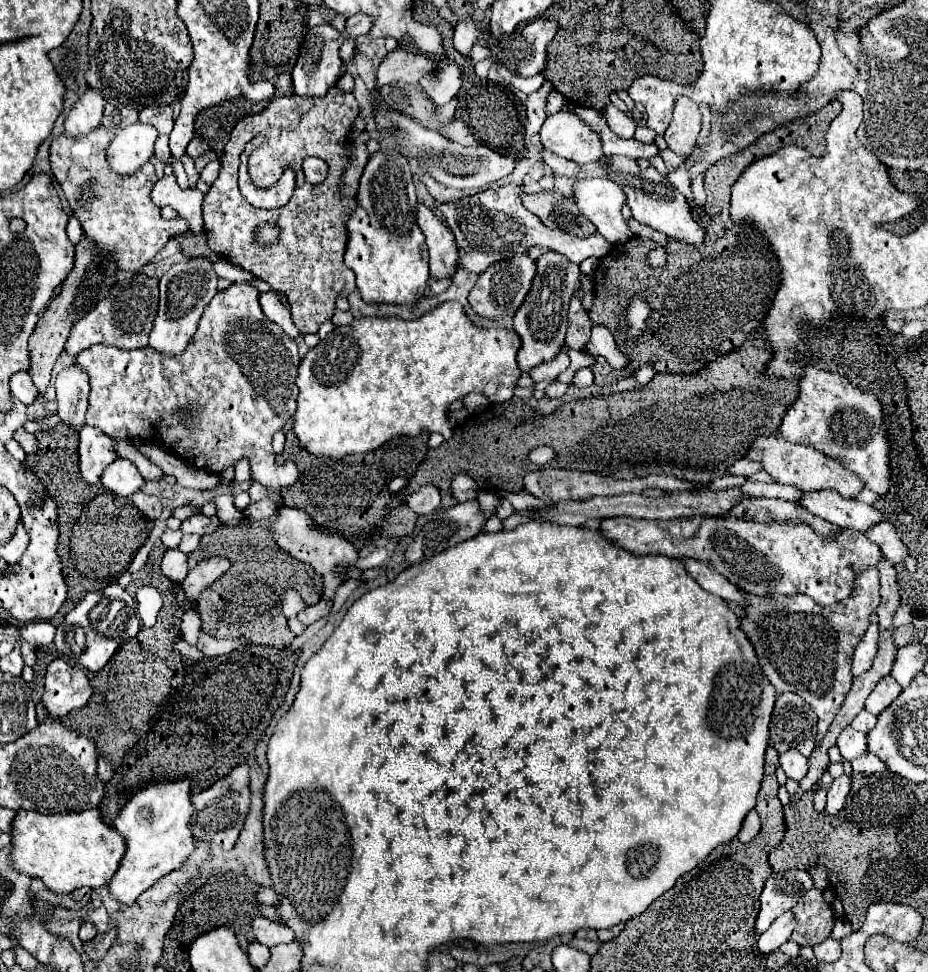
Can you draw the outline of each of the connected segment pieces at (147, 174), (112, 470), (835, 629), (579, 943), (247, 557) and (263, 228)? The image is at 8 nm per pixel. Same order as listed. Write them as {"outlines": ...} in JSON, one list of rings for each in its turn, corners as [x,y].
{"outlines":[[[[104,128],[96,130],[94,134],[86,134],[86,138],[70,138],[70,136],[64,136],[64,134],[54,138],[54,142],[50,146],[52,174],[58,180],[60,188],[64,190],[64,196],[66,196],[74,216],[80,220],[84,236],[90,238],[100,250],[106,250],[110,256],[114,256],[120,272],[130,270],[130,272],[142,274],[144,266],[168,244],[168,240],[176,234],[180,234],[180,232],[186,232],[188,226],[182,218],[164,220],[160,216],[160,210],[154,208],[154,202],[150,200],[150,190],[158,180],[154,166],[148,162],[146,166],[142,166],[142,170],[138,170],[138,174],[132,174],[130,178],[120,178],[106,164],[104,154],[106,154],[108,144],[110,144],[110,134],[106,134]]],[[[116,458],[102,474],[102,484],[118,496],[134,494],[142,484],[144,478],[128,458]]],[[[876,568],[860,570],[856,574],[854,590],[850,592],[850,596],[838,604],[832,604],[830,608],[820,606],[812,598],[802,596],[802,594],[794,594],[794,596],[780,596],[780,594],[756,596],[752,592],[742,592],[742,594],[746,594],[748,604],[742,608],[744,614],[740,620],[740,628],[748,636],[748,640],[752,642],[756,656],[758,656],[758,662],[764,670],[764,676],[774,684],[778,694],[790,690],[790,692],[800,694],[806,702],[810,702],[810,706],[818,714],[818,738],[816,738],[816,744],[818,744],[822,740],[822,736],[826,734],[828,726],[832,724],[836,712],[840,710],[846,694],[850,692],[852,678],[854,678],[850,672],[852,654],[854,654],[862,634],[870,626],[870,614],[880,604],[878,570]]],[[[572,938],[572,940],[568,942],[568,946],[572,946],[572,948],[576,948],[576,950],[582,950],[582,952],[594,956],[596,950],[598,950],[598,946],[600,946],[600,942],[590,942],[590,940],[578,940],[578,938]]],[[[274,516],[264,524],[244,518],[236,526],[220,524],[214,534],[202,536],[200,548],[190,556],[190,568],[210,556],[226,556],[232,560],[230,570],[200,594],[198,612],[202,618],[202,632],[214,638],[246,638],[248,644],[290,646],[296,635],[290,631],[282,614],[282,594],[292,588],[302,596],[306,606],[322,598],[320,576],[274,542],[272,522]]],[[[272,222],[260,224],[256,230],[256,239],[261,246],[271,245],[278,241],[280,230]]]]}

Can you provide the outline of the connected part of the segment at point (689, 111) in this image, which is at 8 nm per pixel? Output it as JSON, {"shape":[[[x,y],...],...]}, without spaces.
{"shape":[[[679,99],[675,102],[672,122],[666,130],[668,148],[680,156],[690,154],[698,132],[700,132],[700,110],[698,104],[689,99]]]}

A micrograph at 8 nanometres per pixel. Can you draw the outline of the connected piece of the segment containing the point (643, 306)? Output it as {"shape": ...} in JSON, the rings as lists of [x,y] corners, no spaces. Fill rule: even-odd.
{"shape":[[[634,296],[628,302],[628,310],[626,310],[626,324],[628,324],[628,338],[638,338],[644,330],[646,330],[646,318],[650,314],[650,306]]]}

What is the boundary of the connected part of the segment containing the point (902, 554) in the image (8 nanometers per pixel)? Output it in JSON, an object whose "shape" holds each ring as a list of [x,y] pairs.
{"shape":[[[878,522],[874,524],[872,528],[868,528],[866,532],[866,538],[874,544],[880,546],[882,554],[892,562],[892,564],[898,564],[898,562],[904,562],[908,558],[908,552],[906,552],[906,546],[902,544],[902,540],[896,534],[894,526],[890,522]]]}

